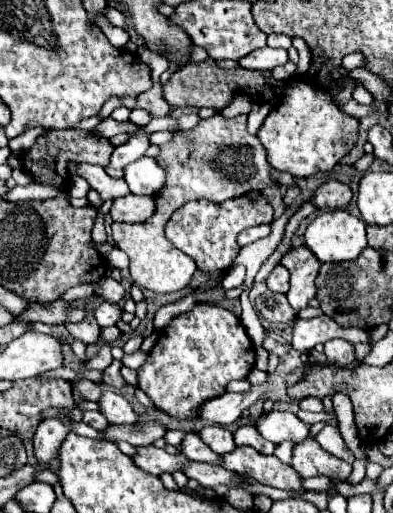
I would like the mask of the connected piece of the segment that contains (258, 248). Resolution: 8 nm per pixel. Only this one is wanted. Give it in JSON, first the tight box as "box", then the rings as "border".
{"box":[235,206,297,290],"border":[[[294,206],[287,207],[287,210],[285,210],[277,220],[273,220],[273,224],[271,224],[271,234],[269,234],[267,238],[243,246],[241,252],[239,252],[239,256],[235,258],[235,264],[243,264],[243,266],[247,268],[245,284],[249,284],[249,290],[251,290],[251,286],[253,286],[253,280],[255,280],[257,270],[259,270],[261,264],[275,252],[277,244],[279,244],[281,238],[283,238],[287,220],[289,220],[296,211],[297,209]]]}

